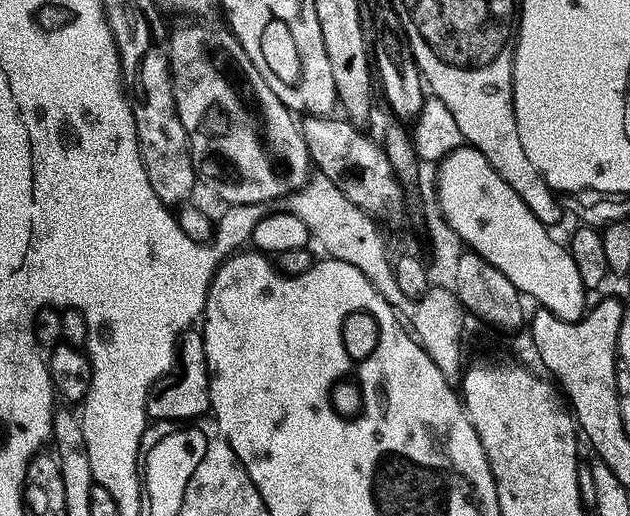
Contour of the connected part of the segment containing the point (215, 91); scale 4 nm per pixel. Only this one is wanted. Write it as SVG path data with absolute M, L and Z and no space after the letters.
M192 25L171 34L168 50L181 121L191 139L199 182L222 200L239 206L265 206L302 190L312 177L312 162L297 118L272 92L229 28Z

